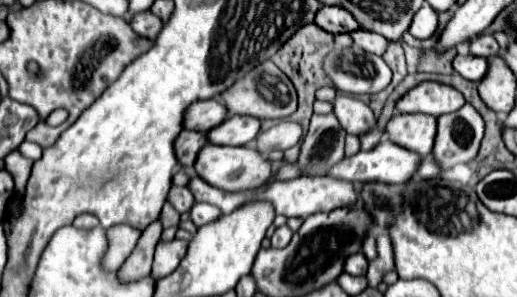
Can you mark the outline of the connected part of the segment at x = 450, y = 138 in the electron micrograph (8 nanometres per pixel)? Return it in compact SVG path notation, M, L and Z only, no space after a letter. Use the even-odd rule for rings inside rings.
M464 104L460 110L440 116L436 146L432 150L440 172L448 172L460 162L474 160L482 138L484 120L474 110L474 106Z

